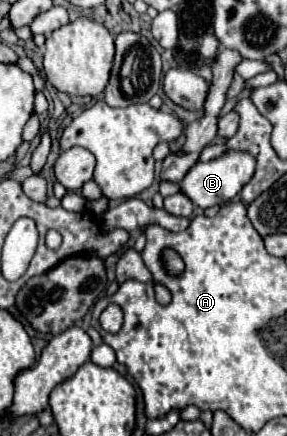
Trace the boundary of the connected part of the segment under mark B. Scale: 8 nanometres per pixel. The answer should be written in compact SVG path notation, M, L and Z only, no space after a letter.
M227 150L215 160L197 162L181 180L181 192L185 192L199 208L209 208L215 204L223 206L241 192L241 188L253 178L253 172L255 172L255 158L249 152Z

